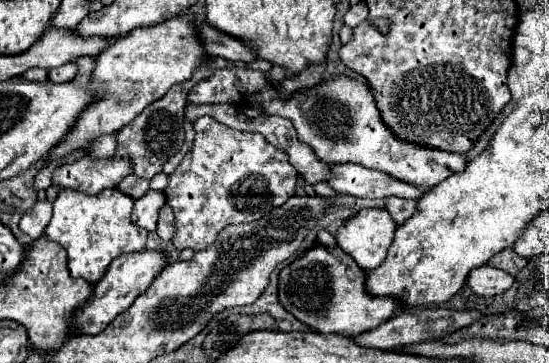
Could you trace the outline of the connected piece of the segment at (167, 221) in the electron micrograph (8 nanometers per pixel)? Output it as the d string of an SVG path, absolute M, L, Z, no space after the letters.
M164 205L160 209L160 219L158 219L158 229L156 233L160 235L160 239L172 239L174 237L174 211L170 211L170 205Z

